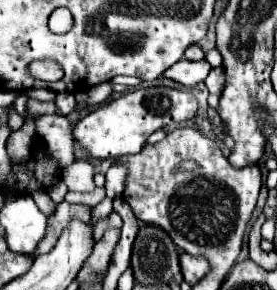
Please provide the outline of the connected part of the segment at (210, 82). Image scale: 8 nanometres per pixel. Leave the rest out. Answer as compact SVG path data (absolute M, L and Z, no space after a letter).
M214 68L204 82L206 82L210 94L220 94L222 88L224 88L224 70L222 68Z

